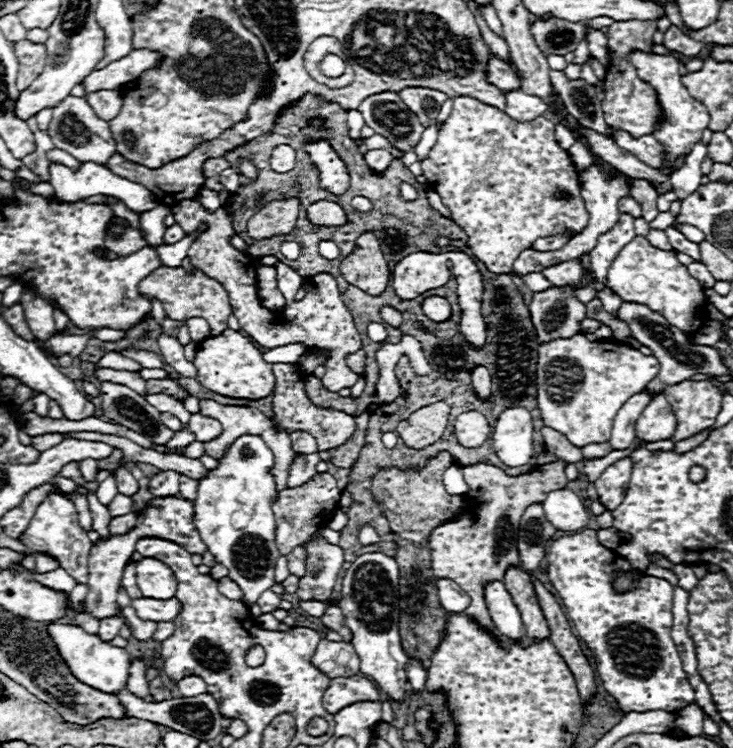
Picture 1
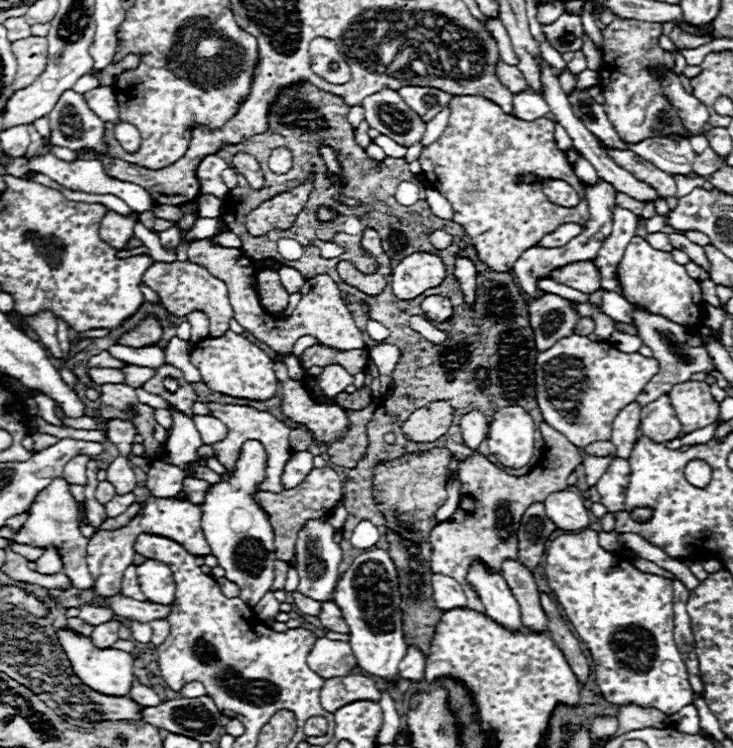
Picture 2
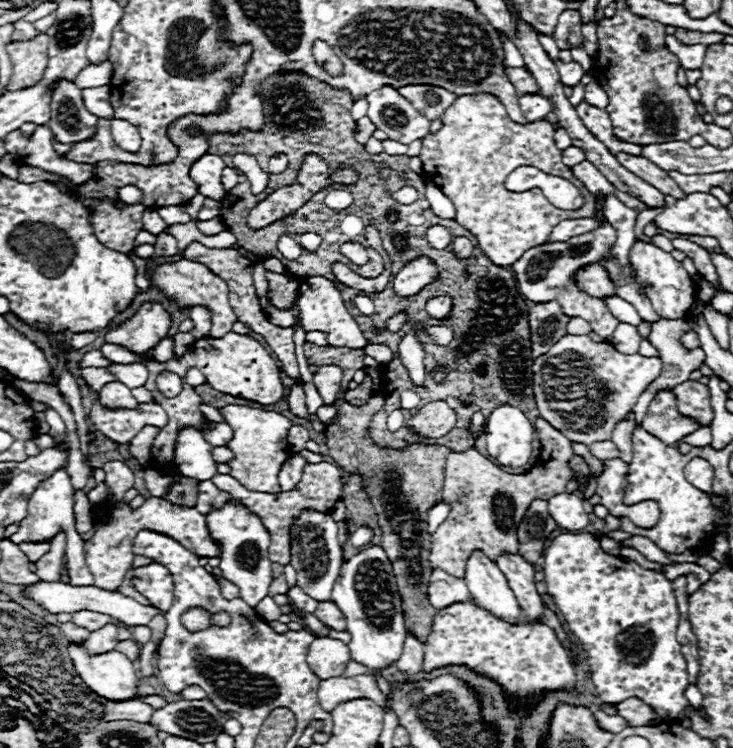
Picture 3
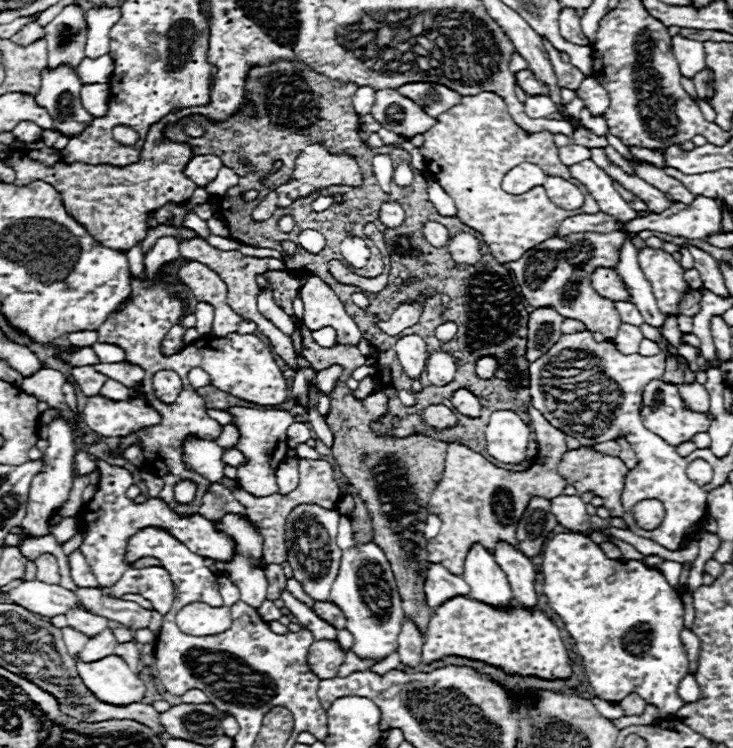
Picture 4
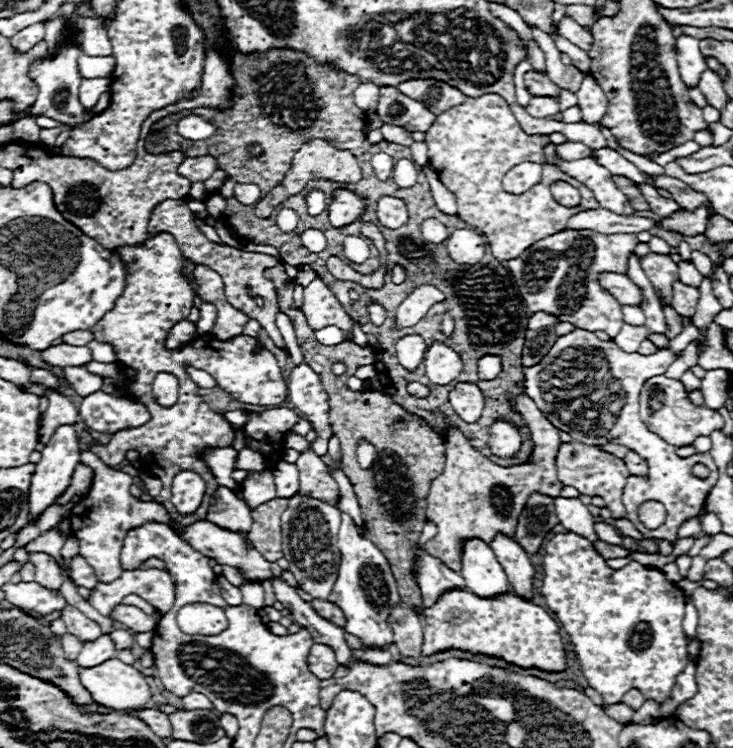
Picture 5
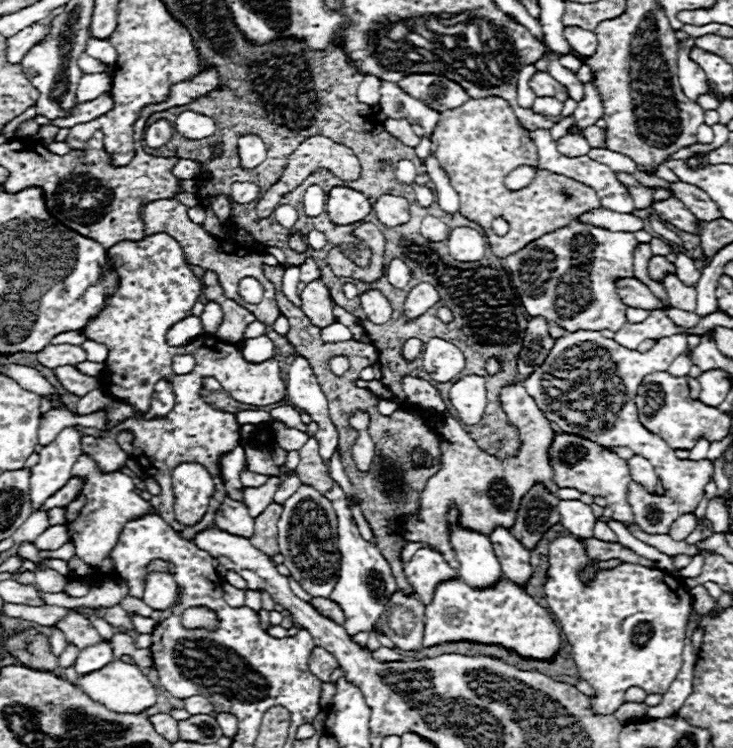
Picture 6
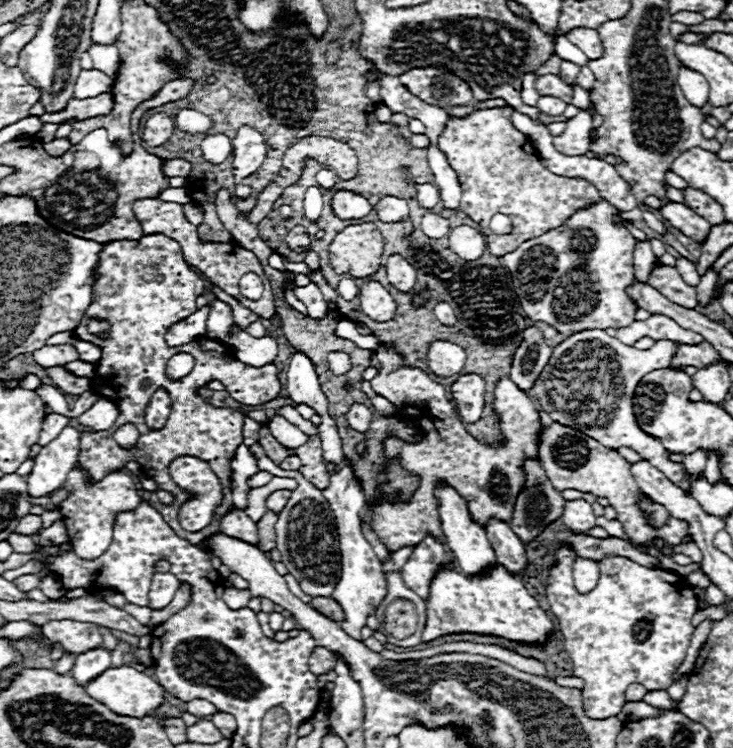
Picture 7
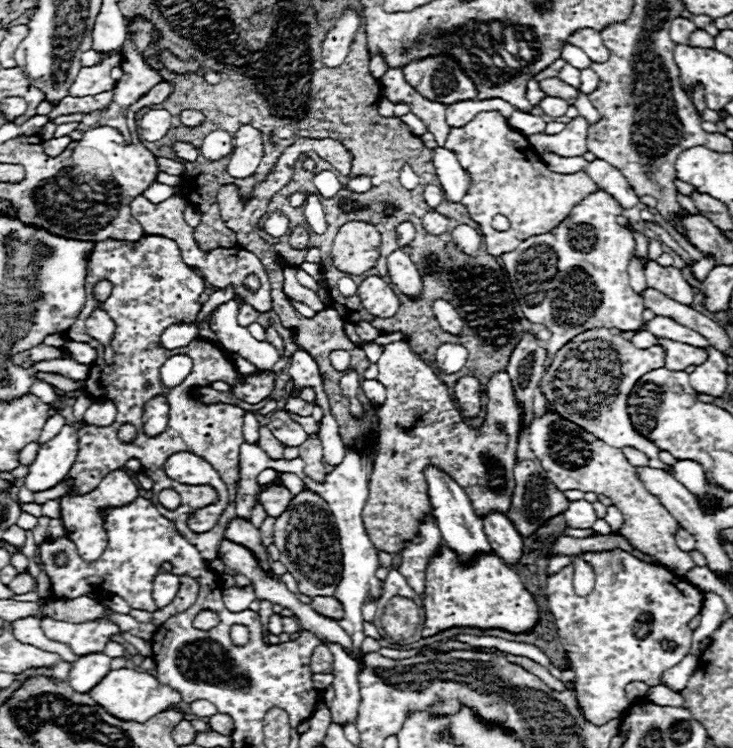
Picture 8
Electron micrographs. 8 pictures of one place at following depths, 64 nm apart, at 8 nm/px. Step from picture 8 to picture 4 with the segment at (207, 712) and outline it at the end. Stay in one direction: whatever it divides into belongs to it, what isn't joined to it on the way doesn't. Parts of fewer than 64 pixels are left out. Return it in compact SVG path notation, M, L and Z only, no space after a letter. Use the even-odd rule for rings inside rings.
M188 690L184 696L182 696L182 702L184 704L208 704L208 696L200 690Z

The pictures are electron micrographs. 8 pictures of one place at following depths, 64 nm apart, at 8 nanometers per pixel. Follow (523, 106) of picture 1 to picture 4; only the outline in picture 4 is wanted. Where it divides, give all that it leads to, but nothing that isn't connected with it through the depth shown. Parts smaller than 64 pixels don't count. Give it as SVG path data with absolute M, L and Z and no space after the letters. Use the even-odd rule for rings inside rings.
M528 96L524 104L524 112L532 118L546 118L554 112L558 112L558 106L548 96Z

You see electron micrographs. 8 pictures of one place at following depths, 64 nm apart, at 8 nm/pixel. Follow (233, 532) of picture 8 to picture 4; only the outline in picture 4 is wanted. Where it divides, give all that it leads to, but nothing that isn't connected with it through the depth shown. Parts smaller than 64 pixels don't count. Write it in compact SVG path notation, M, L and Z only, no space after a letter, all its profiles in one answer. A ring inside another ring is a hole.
M216 482L204 494L204 504L200 506L200 514L208 520L222 520L226 514L236 514L248 520L246 508L234 498L234 494L226 486Z

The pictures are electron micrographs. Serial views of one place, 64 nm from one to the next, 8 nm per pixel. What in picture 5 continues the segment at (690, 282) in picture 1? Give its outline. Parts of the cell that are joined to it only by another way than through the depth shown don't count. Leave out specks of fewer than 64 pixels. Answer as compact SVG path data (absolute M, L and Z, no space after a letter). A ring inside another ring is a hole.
M650 252L648 256L642 258L642 270L648 276L648 280L652 282L656 294L664 296L670 302L672 282L678 280L678 264L672 262L670 256Z

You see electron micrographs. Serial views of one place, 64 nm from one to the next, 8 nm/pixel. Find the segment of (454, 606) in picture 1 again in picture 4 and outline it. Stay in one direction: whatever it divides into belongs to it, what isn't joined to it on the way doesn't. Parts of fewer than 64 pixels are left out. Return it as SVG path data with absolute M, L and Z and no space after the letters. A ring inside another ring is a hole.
M434 562L428 564L428 572L424 580L424 594L426 594L426 602L430 604L430 608L436 608L448 598L458 596L458 594L468 596L468 592L470 588L462 576L448 572L442 564L434 564Z

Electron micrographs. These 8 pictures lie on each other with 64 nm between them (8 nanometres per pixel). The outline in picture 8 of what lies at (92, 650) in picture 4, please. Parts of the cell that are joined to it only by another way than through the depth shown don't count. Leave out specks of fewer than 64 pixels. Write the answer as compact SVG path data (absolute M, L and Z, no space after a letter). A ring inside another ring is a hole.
M104 652L92 656L80 656L72 664L68 684L80 694L90 692L110 672L110 660L112 658L106 656Z

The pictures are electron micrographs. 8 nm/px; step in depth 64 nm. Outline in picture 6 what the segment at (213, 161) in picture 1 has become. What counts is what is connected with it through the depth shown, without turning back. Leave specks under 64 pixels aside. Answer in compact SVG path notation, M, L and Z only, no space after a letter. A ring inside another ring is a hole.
M180 158L176 162L176 166L172 168L172 174L176 174L176 178L180 178L180 180L192 180L192 178L196 178L198 172L200 172L200 166L186 158Z

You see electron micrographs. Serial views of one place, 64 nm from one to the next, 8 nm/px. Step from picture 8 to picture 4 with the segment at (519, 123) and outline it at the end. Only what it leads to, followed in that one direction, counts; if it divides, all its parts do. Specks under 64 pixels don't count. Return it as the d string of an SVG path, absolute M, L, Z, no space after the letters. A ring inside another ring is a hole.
M592 160L572 164L568 166L568 170L576 180L580 180L588 188L588 192L594 196L602 212L612 212L614 216L618 216L620 222L632 220L632 216L638 216L638 212L632 210L628 202L616 192L612 178L602 168L592 164Z

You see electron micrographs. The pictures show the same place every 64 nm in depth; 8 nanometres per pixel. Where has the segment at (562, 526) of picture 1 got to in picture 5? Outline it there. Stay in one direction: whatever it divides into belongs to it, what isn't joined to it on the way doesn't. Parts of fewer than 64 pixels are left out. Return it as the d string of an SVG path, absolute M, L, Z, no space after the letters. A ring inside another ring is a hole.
M556 498L556 516L568 532L580 534L592 542L598 540L594 532L594 516L578 498Z

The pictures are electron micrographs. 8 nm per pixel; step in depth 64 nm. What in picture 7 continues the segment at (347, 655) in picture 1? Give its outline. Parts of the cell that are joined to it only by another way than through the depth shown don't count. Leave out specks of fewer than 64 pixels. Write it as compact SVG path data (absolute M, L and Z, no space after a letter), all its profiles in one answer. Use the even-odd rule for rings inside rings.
M318 646L312 656L310 656L310 672L320 676L320 674L328 674L330 670L334 670L336 666L336 656L328 650L328 648L322 648Z

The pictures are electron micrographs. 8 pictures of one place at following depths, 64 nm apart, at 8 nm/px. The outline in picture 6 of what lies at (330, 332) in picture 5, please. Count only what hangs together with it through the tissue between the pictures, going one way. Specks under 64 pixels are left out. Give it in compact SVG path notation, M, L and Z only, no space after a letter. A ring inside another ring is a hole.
M334 322L334 324L330 324L330 326L326 326L322 330L322 338L328 340L328 342L338 342L338 340L350 340L354 336L352 336L352 332L350 332L348 326L344 326L340 322Z

